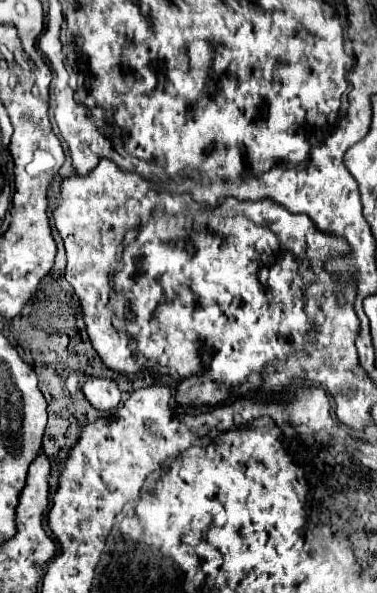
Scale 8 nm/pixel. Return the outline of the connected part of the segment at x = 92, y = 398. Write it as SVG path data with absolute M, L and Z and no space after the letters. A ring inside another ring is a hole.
M90 378L84 384L84 394L88 402L100 412L110 412L120 402L118 384L112 378Z

